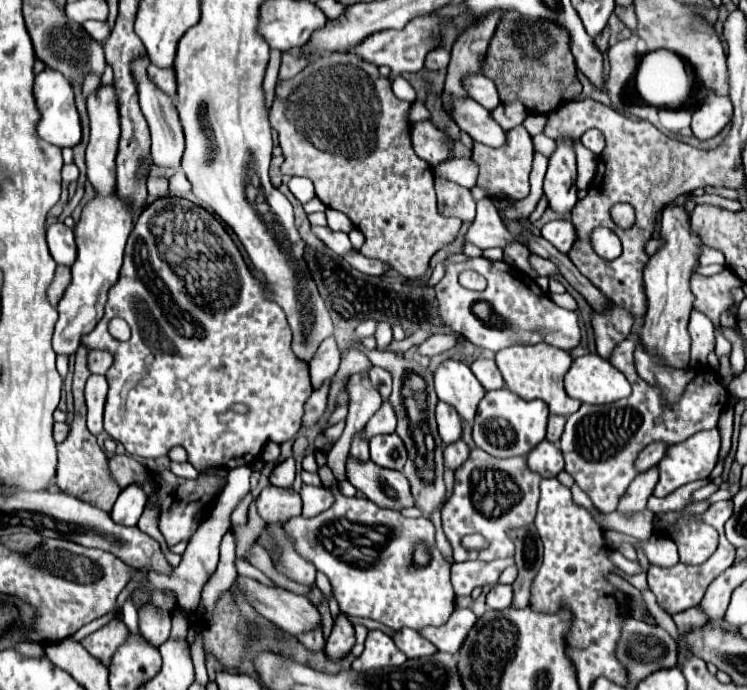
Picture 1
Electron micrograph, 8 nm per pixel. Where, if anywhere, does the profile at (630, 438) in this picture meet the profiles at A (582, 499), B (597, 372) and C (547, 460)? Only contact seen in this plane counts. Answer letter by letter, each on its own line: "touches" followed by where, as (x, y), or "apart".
A: touches (586, 493)
B: touches (626, 379)
C: touches (562, 456)

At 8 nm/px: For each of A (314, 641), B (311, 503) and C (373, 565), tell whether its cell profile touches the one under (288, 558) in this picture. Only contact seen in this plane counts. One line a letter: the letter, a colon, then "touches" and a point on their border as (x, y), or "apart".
A: apart
B: apart
C: touches (296, 549)

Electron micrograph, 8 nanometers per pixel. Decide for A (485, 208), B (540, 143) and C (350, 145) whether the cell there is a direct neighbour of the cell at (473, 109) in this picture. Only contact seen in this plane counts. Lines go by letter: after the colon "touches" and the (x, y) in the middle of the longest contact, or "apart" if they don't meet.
A: apart
B: apart
C: apart

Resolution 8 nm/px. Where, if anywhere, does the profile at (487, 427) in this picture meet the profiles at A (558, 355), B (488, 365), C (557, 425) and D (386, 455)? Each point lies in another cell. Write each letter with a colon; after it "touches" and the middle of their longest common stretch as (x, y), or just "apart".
A: touches (529, 399)
B: touches (496, 388)
C: touches (546, 425)
D: apart

